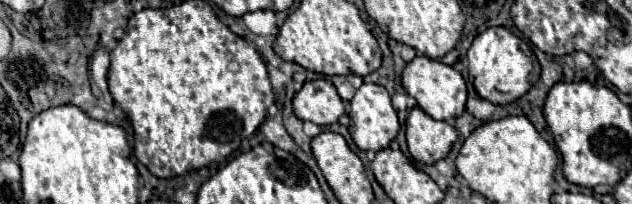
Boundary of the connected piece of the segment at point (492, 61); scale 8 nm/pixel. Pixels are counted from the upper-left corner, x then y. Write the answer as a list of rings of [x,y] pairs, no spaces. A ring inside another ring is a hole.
[[[487,28],[467,52],[467,70],[481,98],[493,104],[511,104],[539,80],[539,62],[525,40],[505,28]]]

